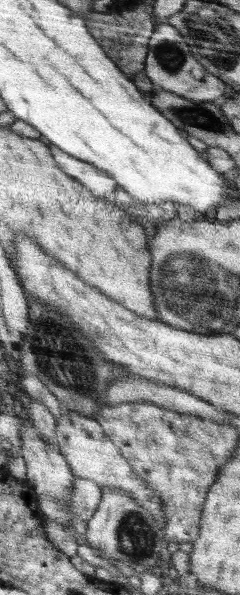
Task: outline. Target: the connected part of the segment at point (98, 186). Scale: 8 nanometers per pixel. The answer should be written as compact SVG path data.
M50 144L50 149L53 151L53 156L58 165L72 178L82 182L95 197L111 199L111 195L117 189L117 182L111 174L91 165L89 162L65 153L53 144Z

